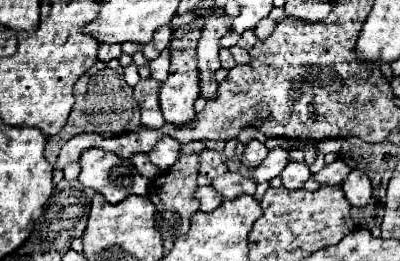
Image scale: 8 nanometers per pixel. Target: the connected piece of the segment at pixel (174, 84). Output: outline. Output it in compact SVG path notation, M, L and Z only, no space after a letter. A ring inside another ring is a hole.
M199 20L197 24L191 26L183 26L179 30L175 30L173 40L169 44L171 48L171 70L169 70L169 78L161 84L159 90L159 100L161 100L161 110L165 116L165 122L169 124L189 124L191 120L195 120L195 100L199 98L199 70L197 70L197 58L195 58L195 48L197 48L197 40L201 36L201 28L203 28L203 20Z

